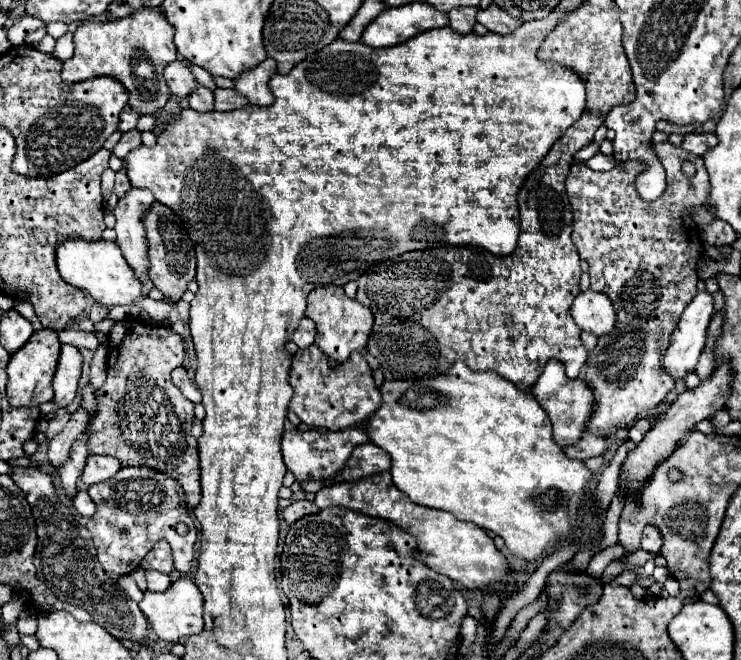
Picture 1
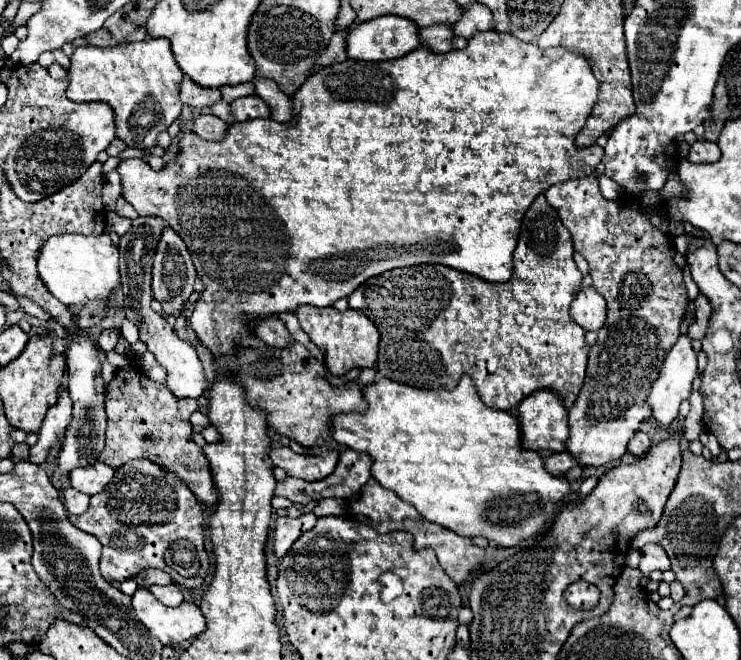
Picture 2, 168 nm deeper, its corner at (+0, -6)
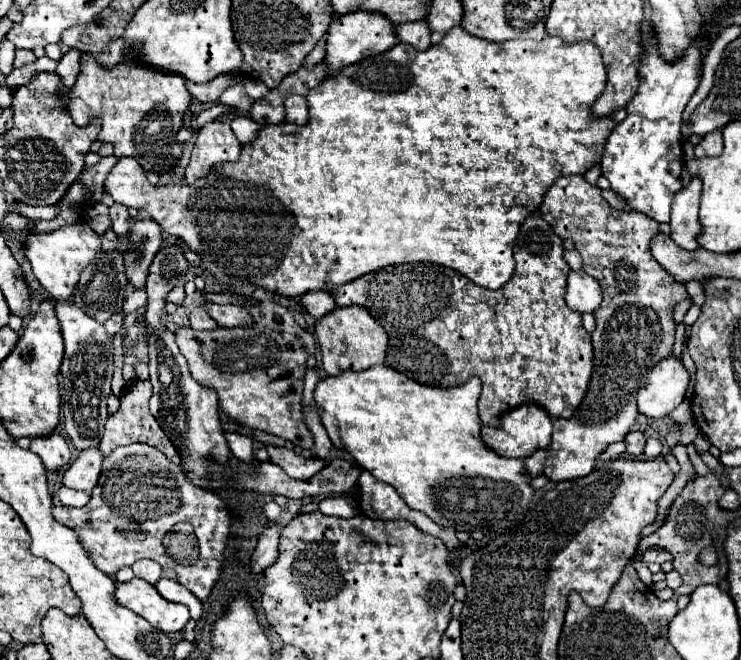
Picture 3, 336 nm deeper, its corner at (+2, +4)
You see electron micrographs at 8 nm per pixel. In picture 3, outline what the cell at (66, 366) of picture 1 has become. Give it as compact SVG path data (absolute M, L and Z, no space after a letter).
M54 432L46 438L34 438L30 450L42 458L42 464L44 464L46 472L66 470L72 464L70 448L58 432Z

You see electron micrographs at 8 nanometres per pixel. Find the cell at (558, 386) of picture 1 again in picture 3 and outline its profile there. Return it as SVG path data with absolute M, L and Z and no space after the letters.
M524 404L506 412L498 428L490 428L490 426L482 428L484 444L504 458L528 458L536 450L548 448L550 438L552 438L552 418L536 404Z

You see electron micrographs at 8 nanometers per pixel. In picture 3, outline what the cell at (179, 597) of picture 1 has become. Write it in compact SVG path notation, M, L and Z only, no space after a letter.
M140 578L128 582L116 582L114 598L120 606L130 608L134 614L148 620L154 628L172 634L184 630L190 620L188 608L184 604L174 604L164 600L156 588Z

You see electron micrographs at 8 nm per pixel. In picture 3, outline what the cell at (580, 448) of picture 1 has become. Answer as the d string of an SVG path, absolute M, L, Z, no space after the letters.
M538 450L530 458L526 458L526 474L532 476L532 478L536 478L542 472L544 460L546 460L546 450Z

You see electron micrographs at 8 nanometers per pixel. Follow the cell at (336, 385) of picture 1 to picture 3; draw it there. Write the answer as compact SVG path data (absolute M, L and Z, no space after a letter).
M260 300L258 304L242 304L242 308L250 312L254 324L246 328L216 328L212 332L178 328L176 344L188 360L194 380L204 388L216 390L220 410L228 418L308 450L314 438L302 416L302 380L308 358L302 352L302 344L312 336L278 302Z

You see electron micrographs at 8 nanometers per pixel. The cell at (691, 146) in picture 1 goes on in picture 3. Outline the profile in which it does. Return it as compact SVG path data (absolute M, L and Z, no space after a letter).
M710 132L696 146L696 158L720 156L722 154L722 132Z

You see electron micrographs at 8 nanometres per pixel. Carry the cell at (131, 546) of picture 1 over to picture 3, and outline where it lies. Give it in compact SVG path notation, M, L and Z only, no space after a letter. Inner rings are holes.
M140 442L116 448L104 458L98 484L86 506L54 506L52 516L62 526L78 532L90 560L106 576L114 576L122 566L132 566L136 560L150 558L160 566L170 566L178 574L178 582L200 600L208 598L220 576L224 550L230 536L230 514L224 500L214 492L196 488L182 474L180 466L172 464L160 450ZM184 520L194 526L194 534L198 538L200 556L192 566L174 562L162 544L164 534L170 532L176 522Z

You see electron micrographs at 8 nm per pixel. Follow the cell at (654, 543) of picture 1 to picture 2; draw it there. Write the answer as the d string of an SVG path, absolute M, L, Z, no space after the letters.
M646 544L640 550L640 566L638 570L642 573L640 585L646 587L650 579L648 578L652 570L668 570L670 560L660 544Z

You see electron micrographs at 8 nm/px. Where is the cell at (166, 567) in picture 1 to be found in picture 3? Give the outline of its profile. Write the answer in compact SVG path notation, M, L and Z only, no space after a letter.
M138 560L132 564L132 570L138 578L142 578L150 584L156 584L156 580L160 578L160 572L162 572L160 564L156 564L154 560Z

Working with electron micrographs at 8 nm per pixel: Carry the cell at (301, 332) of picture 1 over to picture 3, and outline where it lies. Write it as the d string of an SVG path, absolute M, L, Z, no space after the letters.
M204 304L204 308L210 314L210 318L218 322L218 326L232 328L232 326L252 324L250 314L240 306L234 306L234 304L224 304L224 306L220 306L220 304Z

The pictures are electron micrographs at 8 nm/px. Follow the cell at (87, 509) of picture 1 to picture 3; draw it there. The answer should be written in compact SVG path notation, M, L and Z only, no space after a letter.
M60 488L58 490L58 498L64 506L72 506L72 508L78 508L78 506L84 506L88 500L90 500L90 494L86 492L78 492L78 490L70 490L70 488Z

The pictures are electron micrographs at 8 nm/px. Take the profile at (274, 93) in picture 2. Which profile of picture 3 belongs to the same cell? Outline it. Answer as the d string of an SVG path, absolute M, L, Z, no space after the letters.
M290 96L284 102L284 108L286 108L286 122L302 126L308 120L308 104L304 96Z

